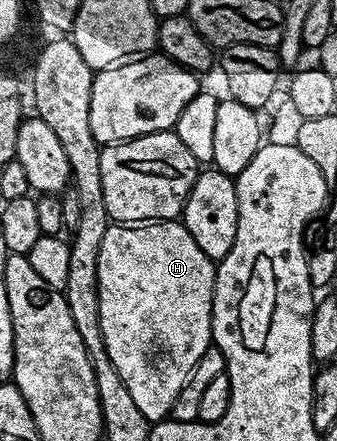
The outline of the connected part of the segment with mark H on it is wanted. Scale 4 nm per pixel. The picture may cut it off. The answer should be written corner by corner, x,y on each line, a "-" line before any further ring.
160,220
142,224
111,224
105,232
105,240
101,240
101,252
97,260
97,276
99,277
99,311
101,312
101,332
105,340
105,348
109,352
109,360
113,360
113,368
117,368
117,376
125,380
125,388
129,388
129,396
137,403
137,408
145,412
147,421
154,424
161,422
171,413
173,400
177,400
177,392
185,388
191,369
201,360
211,341
211,305
215,295
216,263
201,248
197,248
197,240
189,236
189,232
179,220

